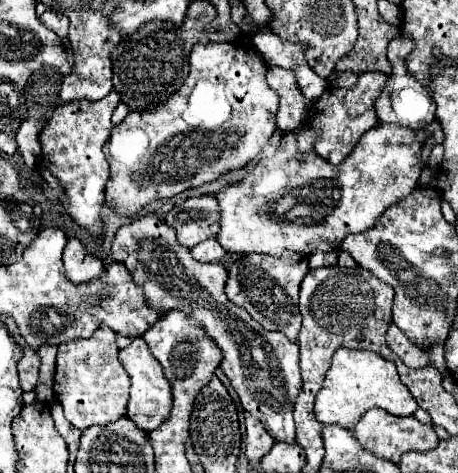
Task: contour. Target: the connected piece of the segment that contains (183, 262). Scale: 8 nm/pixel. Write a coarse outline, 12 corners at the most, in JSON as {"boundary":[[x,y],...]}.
{"boundary":[[155,213],[111,255],[149,305],[181,309],[223,351],[243,409],[295,439],[299,347],[227,299]]}

